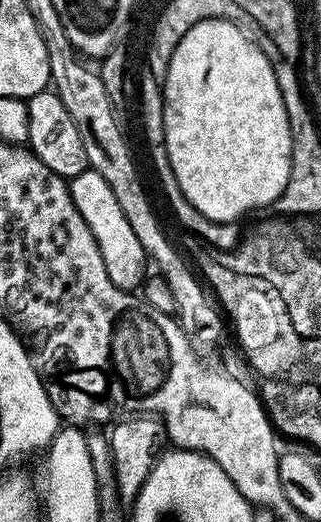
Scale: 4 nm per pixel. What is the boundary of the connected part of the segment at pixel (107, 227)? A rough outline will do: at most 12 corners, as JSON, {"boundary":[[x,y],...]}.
{"boundary":[[88,167],[68,184],[104,267],[126,292],[148,256],[108,181]]}

